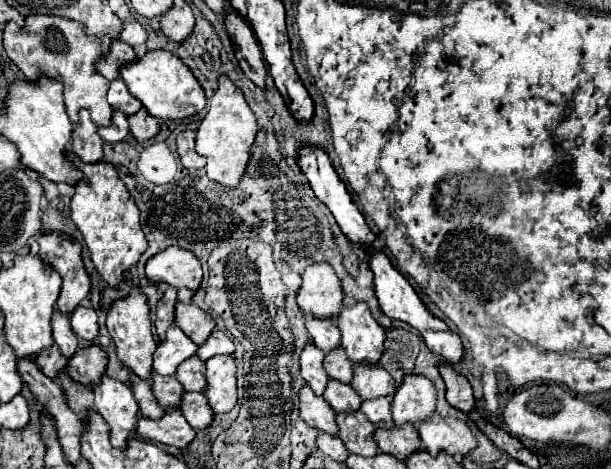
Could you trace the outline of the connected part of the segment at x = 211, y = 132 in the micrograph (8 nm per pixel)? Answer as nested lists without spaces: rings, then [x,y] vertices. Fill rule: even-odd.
[[[220,76],[218,90],[210,100],[210,110],[206,118],[200,122],[198,136],[196,136],[196,152],[206,158],[206,174],[210,180],[220,182],[222,186],[238,186],[242,180],[248,160],[252,156],[252,144],[258,132],[256,116],[244,100],[240,88],[236,88],[228,76]]]

